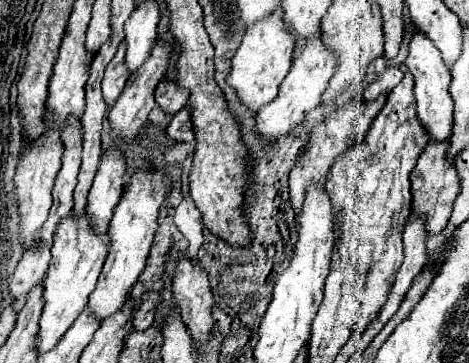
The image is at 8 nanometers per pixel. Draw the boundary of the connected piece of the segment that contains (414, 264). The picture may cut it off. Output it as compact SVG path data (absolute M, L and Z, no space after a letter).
M410 220L404 226L402 232L402 244L404 244L404 260L402 266L398 268L392 288L388 292L388 298L384 302L384 306L380 308L376 320L380 326L384 326L400 308L408 288L412 286L414 278L418 276L418 272L422 272L422 268L426 266L428 258L426 258L426 236L424 236L424 220Z

